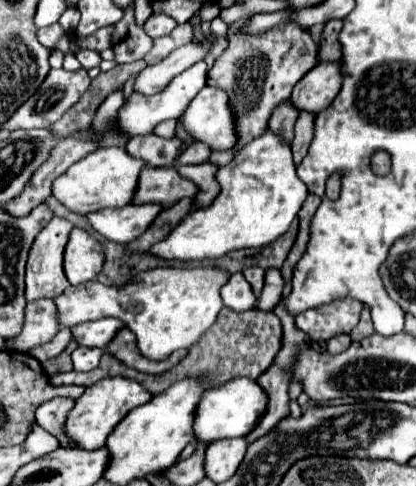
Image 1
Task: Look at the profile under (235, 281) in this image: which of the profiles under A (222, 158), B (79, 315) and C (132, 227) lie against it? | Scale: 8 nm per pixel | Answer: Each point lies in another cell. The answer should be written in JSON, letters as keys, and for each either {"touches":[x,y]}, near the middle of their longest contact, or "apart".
{"A":"apart","B":{"touches":[221,289]},"C":"apart"}

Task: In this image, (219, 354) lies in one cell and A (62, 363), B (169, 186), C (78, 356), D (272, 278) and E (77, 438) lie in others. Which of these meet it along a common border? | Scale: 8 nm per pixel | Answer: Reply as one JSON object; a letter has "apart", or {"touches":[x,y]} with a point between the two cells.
{"A":{"touches":[61,371]},"B":"apart","C":{"touches":[92,368]},"D":{"touches":[263,310]},"E":{"touches":[125,378]}}

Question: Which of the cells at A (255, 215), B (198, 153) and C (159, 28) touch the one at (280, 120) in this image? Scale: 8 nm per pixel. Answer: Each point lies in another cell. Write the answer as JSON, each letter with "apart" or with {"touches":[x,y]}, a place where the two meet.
{"A":{"touches":[278,136]},"B":"apart","C":"apart"}

